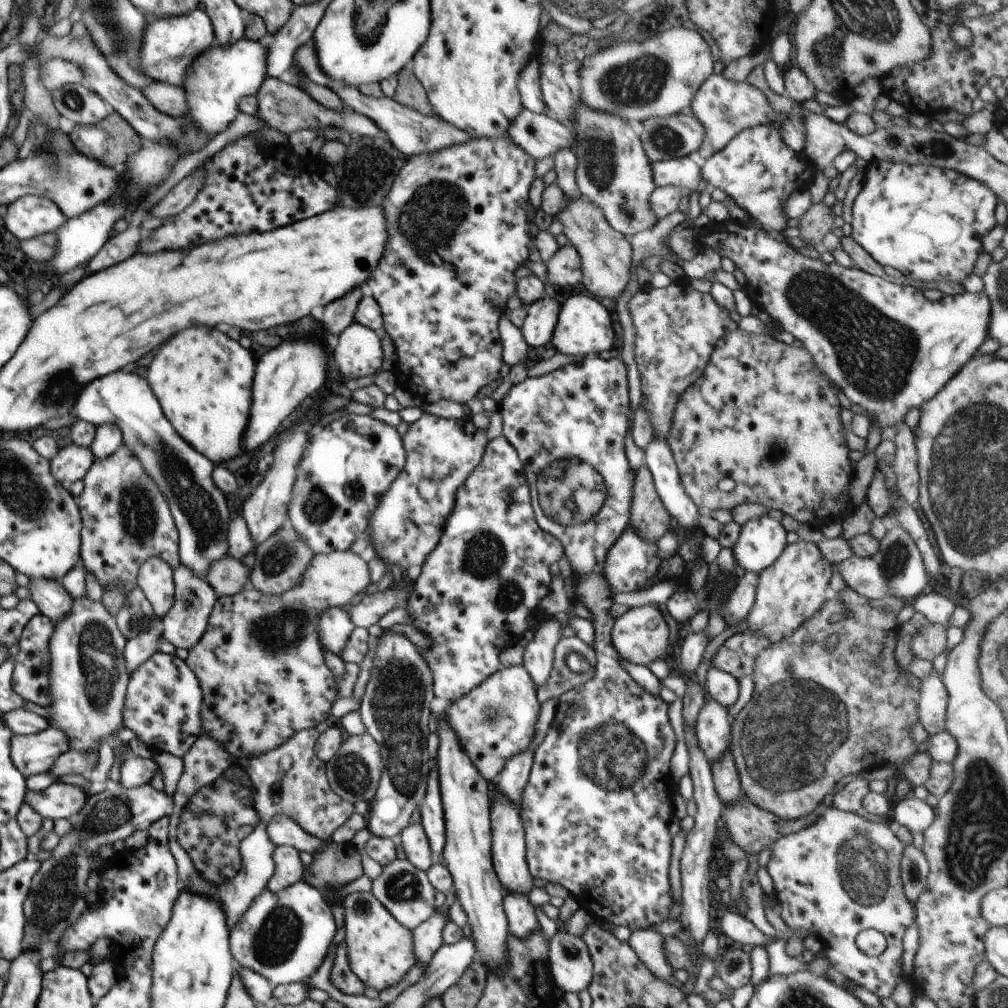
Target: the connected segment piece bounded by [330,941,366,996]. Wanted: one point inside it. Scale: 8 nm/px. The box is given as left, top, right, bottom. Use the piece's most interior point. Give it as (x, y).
(342, 977)

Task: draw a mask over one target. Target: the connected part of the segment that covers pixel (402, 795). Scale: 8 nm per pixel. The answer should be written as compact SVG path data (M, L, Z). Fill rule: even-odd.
M386 631L376 637L373 666L365 693L361 699L359 713L367 733L379 742L383 763L383 776L379 780L375 797L369 803L366 823L372 835L397 839L398 835L411 823L410 818L426 794L427 778L436 764L428 755L428 729L431 710L429 704L434 700L433 674L421 649L416 647L404 634Z

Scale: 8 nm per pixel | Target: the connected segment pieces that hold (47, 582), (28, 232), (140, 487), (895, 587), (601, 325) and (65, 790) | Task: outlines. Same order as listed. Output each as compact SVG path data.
M38 578L31 579L31 585L27 588L40 614L50 617L54 623L66 619L70 614L74 600L65 591L62 584L50 579Z
M28 195L8 205L4 219L6 228L20 241L56 233L68 220L49 198Z
M122 443L114 454L106 458L95 459L94 464L83 478L84 489L79 495L77 505L82 519L81 530L81 564L88 575L96 579L104 589L112 585L119 588L126 595L137 586L136 578L139 568L151 558L159 558L178 568L179 561L179 532L167 498L162 494L156 482L146 472L140 459L131 451L129 446Z
M900 525L886 531L885 537L880 541L879 551L874 556L860 558L852 555L835 566L834 570L843 576L848 587L869 599L896 597L911 602L926 592L929 584L933 583L916 543Z
M573 295L561 304L558 322L553 332L551 342L554 348L562 354L582 354L584 357L599 355L604 350L614 348L614 322L613 315L600 303L599 299Z
M56 781L41 791L27 790L25 802L32 805L43 818L72 819L86 804L83 788Z

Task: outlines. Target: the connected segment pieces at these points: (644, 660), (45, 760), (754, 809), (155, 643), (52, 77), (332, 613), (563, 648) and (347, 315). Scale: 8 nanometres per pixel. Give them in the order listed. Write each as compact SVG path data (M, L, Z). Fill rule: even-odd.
M655 605L626 609L622 615L615 618L611 637L619 656L629 663L649 667L658 658L668 659L666 648L671 642L671 633Z
M50 726L31 735L11 738L11 759L24 778L48 773L57 758L68 752L69 736L60 727Z
M828 793L824 800L817 806L816 810L810 814L803 816L796 820L782 820L770 811L765 811L754 803L751 803L746 798L741 798L740 801L732 805L724 805L724 812L722 814L722 821L725 822L726 830L734 844L737 844L748 854L760 854L764 848L770 847L774 844L776 838L786 836L787 834L794 834L811 824L814 824L821 814L828 810L828 807L833 806L834 794Z
M155 618L150 630L127 640L123 655L129 676L144 664L156 651L162 641L162 619Z
M55 58L41 66L42 84L52 92L63 84L83 83L83 70L75 62Z
M331 607L320 616L319 639L324 649L341 658L346 642L356 625L352 622L348 608Z
M576 636L562 637L555 646L553 667L548 680L537 688L538 703L542 704L552 697L559 698L575 686L583 685L595 675L596 663L593 647Z
M356 287L350 293L338 298L334 302L328 303L324 309L324 315L320 322L328 334L340 334L355 322L354 315L362 298L362 290Z

